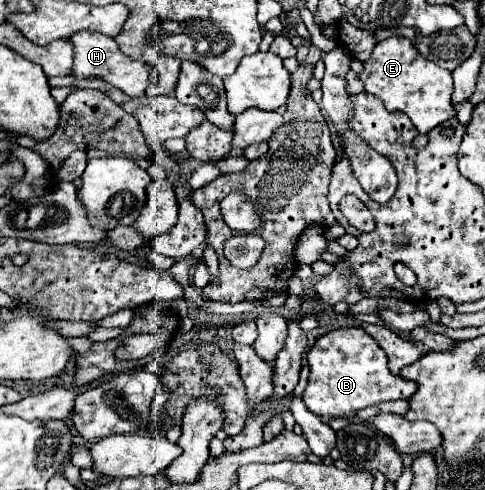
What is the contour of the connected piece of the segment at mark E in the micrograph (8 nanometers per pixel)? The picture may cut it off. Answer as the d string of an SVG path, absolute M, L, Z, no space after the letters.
M395 35L385 41L379 41L373 49L371 59L363 63L361 81L365 83L367 93L373 93L383 99L387 111L405 113L419 133L427 133L429 129L445 123L457 113L451 103L451 73L447 69L441 69L433 61L427 61L405 37Z

